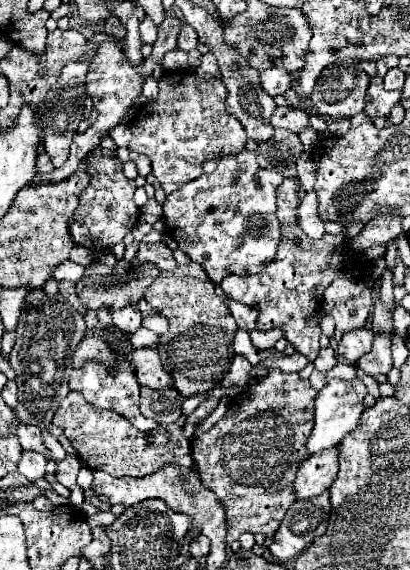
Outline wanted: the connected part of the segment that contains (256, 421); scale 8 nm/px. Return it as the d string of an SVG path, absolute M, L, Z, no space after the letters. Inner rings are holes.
M272 369L268 377L258 379L258 385L246 387L240 395L236 395L230 401L226 415L212 429L194 435L192 457L196 461L202 483L212 489L226 507L228 545L238 541L242 533L264 533L266 537L270 537L272 533L276 533L286 511L296 501L296 471L300 463L310 457L310 453L306 451L306 441L314 427L314 397L316 389L312 389L306 379L300 379L298 373L284 373L280 369Z

